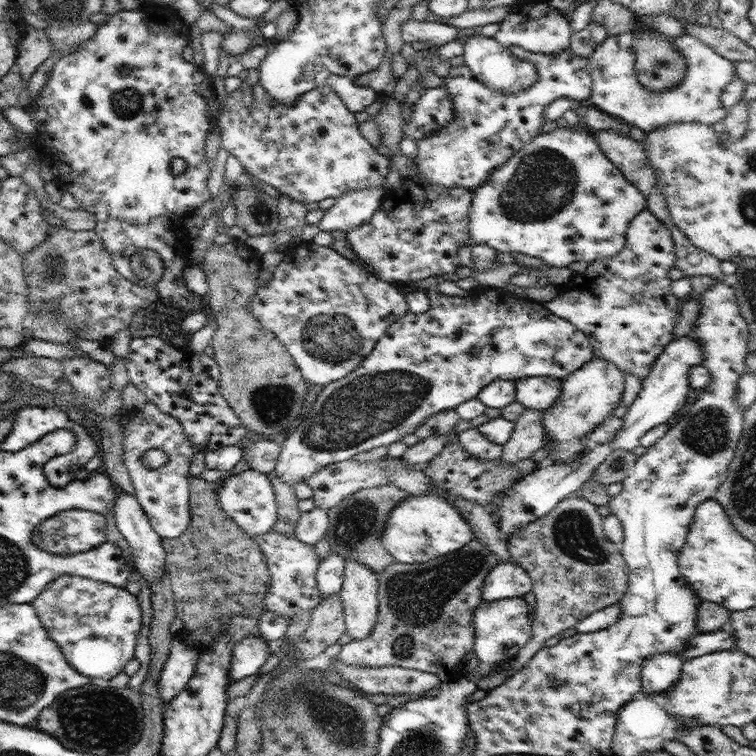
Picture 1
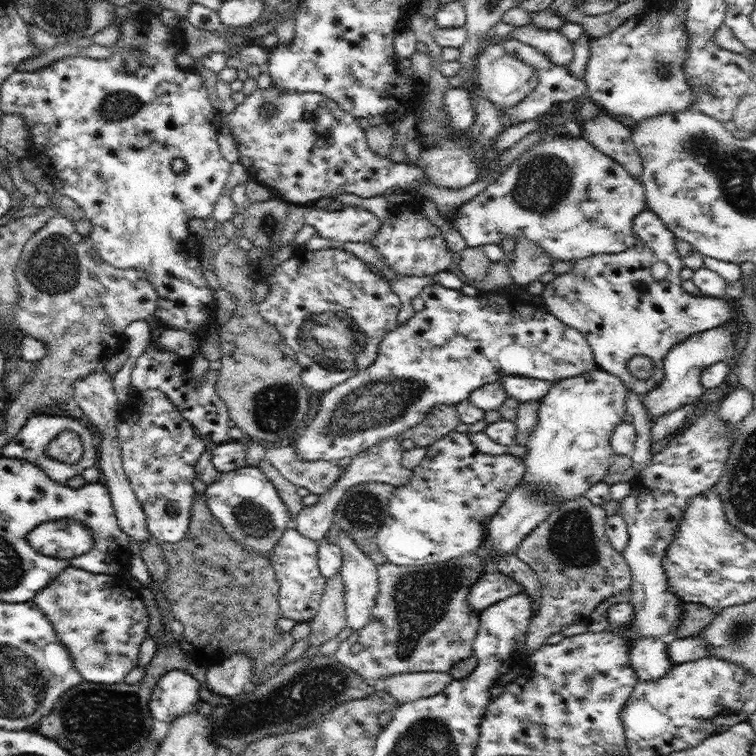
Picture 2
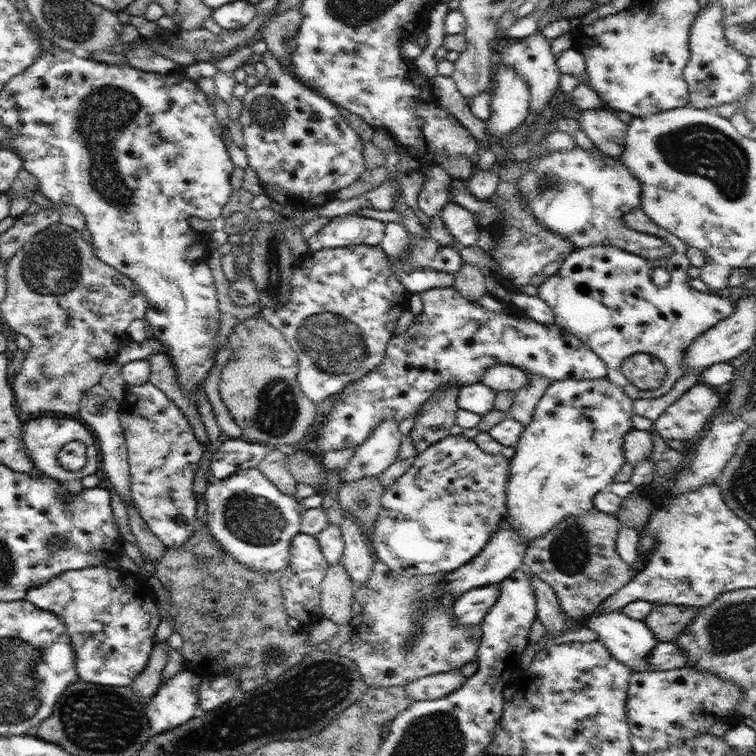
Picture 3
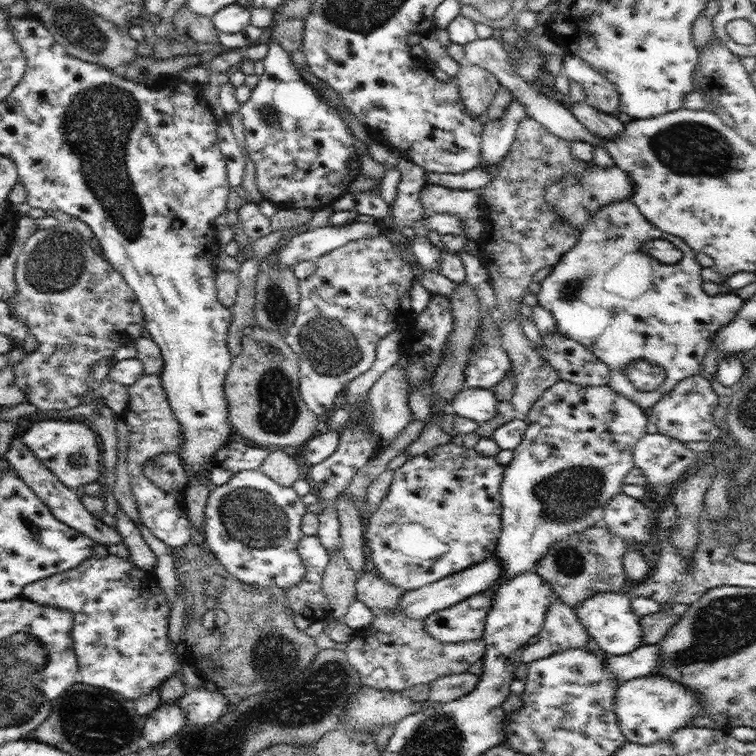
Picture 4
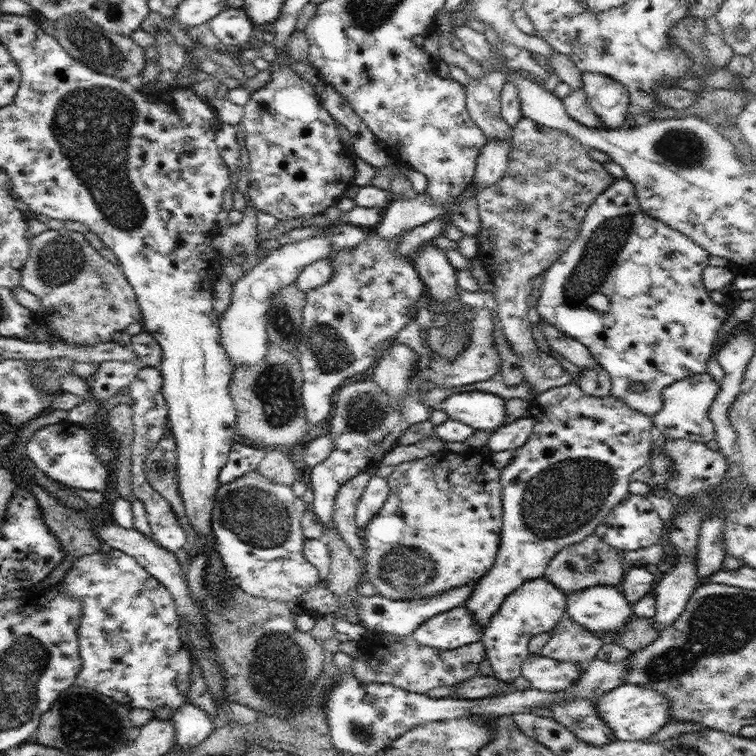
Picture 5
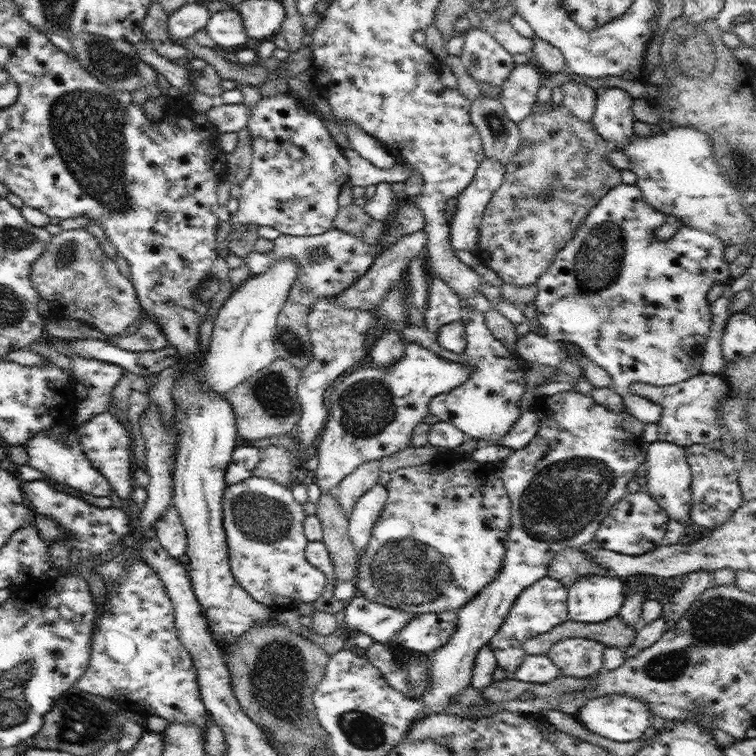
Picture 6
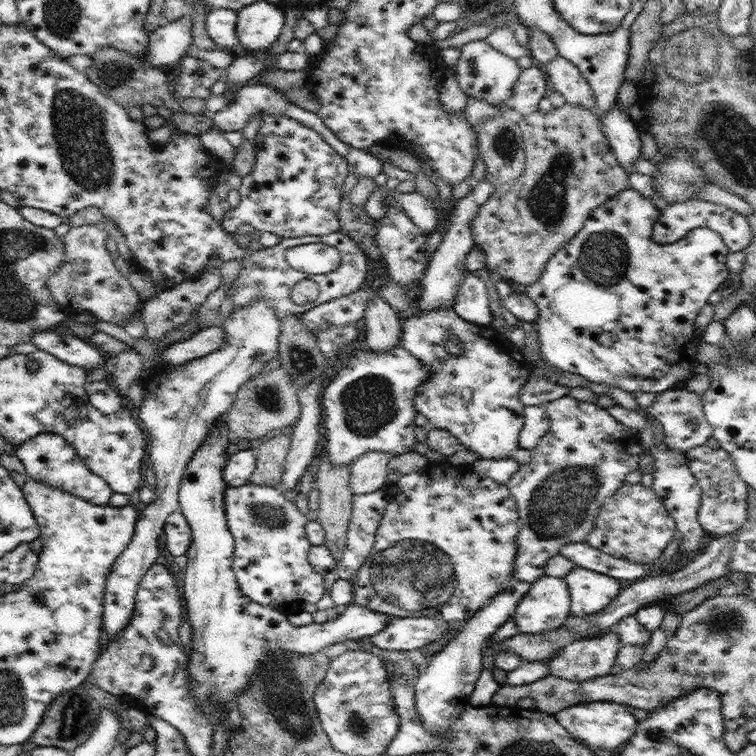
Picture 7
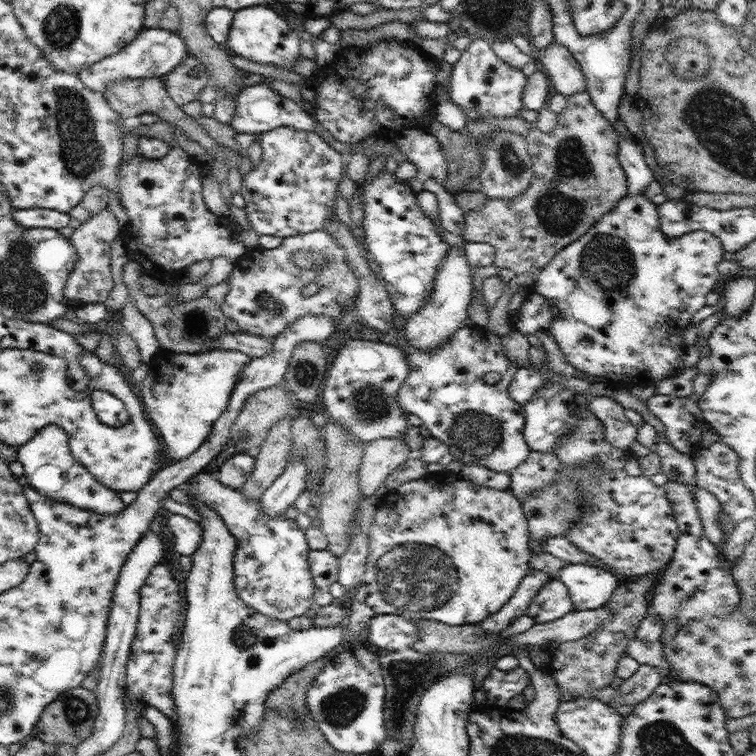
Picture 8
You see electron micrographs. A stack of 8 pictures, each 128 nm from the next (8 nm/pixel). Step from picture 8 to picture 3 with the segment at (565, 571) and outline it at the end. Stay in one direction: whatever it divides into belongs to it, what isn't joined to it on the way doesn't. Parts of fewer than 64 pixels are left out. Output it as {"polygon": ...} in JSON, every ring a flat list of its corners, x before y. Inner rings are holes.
{"polygon":[[608,612,608,614,590,614,581,622,582,625,596,631,598,640,606,646,614,659,619,660,631,672,650,672,649,662,647,662,650,652,654,650,654,646,658,644,654,633,648,629,644,621,628,618,622,612]]}

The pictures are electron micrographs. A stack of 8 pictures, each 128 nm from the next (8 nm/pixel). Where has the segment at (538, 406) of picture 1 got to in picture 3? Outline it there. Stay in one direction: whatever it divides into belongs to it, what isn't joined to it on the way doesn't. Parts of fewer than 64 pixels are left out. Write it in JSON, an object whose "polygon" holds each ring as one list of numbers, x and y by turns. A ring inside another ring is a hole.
{"polygon":[[496,363,486,368,481,383,496,391,516,392,527,383,527,374,513,364]]}

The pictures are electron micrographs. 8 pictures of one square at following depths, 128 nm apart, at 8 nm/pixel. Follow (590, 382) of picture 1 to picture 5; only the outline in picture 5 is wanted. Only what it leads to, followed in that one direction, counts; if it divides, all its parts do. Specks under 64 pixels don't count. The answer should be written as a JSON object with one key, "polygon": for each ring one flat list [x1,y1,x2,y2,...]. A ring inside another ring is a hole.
{"polygon":[[572,382,564,386,550,388,546,392,541,392,532,398,529,404,530,416,535,420,535,425,530,435,530,438,520,448,513,451,512,458,509,463,501,468,501,485,502,485,502,504,503,504,503,525,500,533,500,546,496,555,496,560,492,568,486,576,482,577,466,599,466,609,474,615,476,623,484,628,490,625,490,619,498,612,500,605,504,603,511,592,514,592,519,586,522,586,529,580,540,578,546,570,549,562,554,558,554,555,561,549,578,542,582,542,586,537,595,534,596,527,602,523,605,518,611,513,611,510,621,502,626,496,629,496,628,484,631,482,631,476,634,471,648,465,651,460,651,450,653,447,652,430,653,420,646,415,628,407,622,399,610,394,602,398,601,396,590,396,582,392,578,384]]}

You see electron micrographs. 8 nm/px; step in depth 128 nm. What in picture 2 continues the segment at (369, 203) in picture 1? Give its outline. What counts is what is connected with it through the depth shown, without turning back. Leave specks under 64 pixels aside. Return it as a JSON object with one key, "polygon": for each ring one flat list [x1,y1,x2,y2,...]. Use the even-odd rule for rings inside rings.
{"polygon":[[310,206,305,224,314,226,317,236,338,242,369,242,378,234,381,220,362,206,344,206,334,212]]}

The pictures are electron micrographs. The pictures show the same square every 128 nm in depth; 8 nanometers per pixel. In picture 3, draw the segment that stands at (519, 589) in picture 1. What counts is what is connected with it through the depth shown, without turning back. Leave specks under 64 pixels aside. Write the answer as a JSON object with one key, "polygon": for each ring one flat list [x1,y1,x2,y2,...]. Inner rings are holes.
{"polygon":[[487,584,461,594,454,601,452,608,454,619,462,625,478,627,488,614,488,610,496,604,499,592,499,584]]}

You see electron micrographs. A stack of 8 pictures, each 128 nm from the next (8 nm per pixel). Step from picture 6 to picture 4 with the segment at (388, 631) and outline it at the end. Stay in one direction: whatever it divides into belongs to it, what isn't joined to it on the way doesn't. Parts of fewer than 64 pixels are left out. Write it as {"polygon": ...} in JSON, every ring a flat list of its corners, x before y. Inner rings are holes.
{"polygon":[[493,554,486,558,486,560,483,560,482,563,479,562,470,568,461,569,460,572,454,572,446,578,437,580,432,584,427,584,422,588,406,591,402,595,401,601,398,601,398,609,402,610,402,613,404,613,408,619,424,621,434,612,462,603,464,599,489,589,499,581,502,569,503,566,501,566,499,558]]}

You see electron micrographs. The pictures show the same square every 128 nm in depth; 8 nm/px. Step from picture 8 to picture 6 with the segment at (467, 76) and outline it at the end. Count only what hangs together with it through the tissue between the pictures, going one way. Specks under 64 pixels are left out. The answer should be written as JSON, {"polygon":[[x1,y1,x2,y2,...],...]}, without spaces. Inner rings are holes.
{"polygon":[[476,27,470,28,463,36,462,52,457,60,462,62,468,70,468,74,474,80,496,87,501,87,504,84,504,81,516,66,512,53,509,53,501,44,498,44,491,30]]}

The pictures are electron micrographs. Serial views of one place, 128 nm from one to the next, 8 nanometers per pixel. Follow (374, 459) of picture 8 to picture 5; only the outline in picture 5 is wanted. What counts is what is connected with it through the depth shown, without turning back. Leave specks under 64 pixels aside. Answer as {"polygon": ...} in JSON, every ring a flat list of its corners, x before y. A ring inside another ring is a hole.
{"polygon":[[368,470,362,471,344,483,335,496,334,528,338,529,340,536,346,541,352,552,357,555,363,551,364,543,360,540,360,530,355,519,355,512,358,501,373,475]]}

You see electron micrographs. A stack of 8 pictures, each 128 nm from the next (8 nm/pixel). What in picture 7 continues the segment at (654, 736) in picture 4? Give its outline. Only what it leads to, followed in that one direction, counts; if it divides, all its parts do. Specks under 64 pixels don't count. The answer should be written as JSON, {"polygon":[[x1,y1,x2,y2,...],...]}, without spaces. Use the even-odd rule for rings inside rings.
{"polygon":[[600,700,589,703,575,704,563,708,555,715,556,720,572,735,584,741,586,745,600,747,611,751,619,749,626,740,632,738,638,720,632,715,631,708,626,704,618,704,610,700]]}

